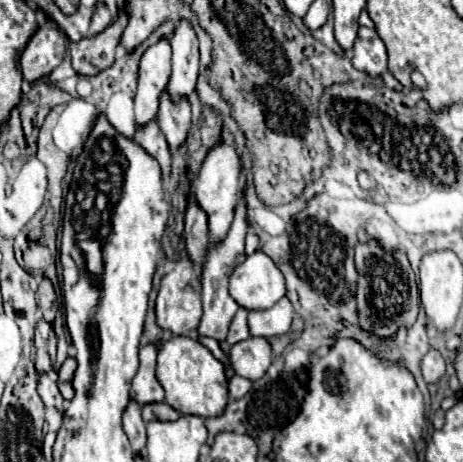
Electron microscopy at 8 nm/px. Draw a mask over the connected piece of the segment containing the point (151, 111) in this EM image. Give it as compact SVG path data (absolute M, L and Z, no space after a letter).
M161 38L149 46L139 62L139 82L135 92L135 122L147 124L157 116L159 96L171 76L171 44Z

